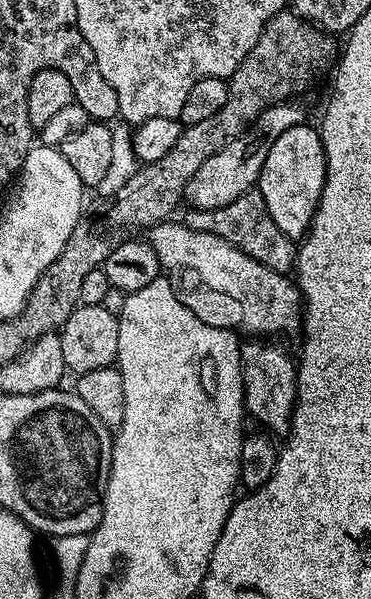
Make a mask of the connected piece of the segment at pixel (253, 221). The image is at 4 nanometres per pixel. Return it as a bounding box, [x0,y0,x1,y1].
[184,189,298,273]

